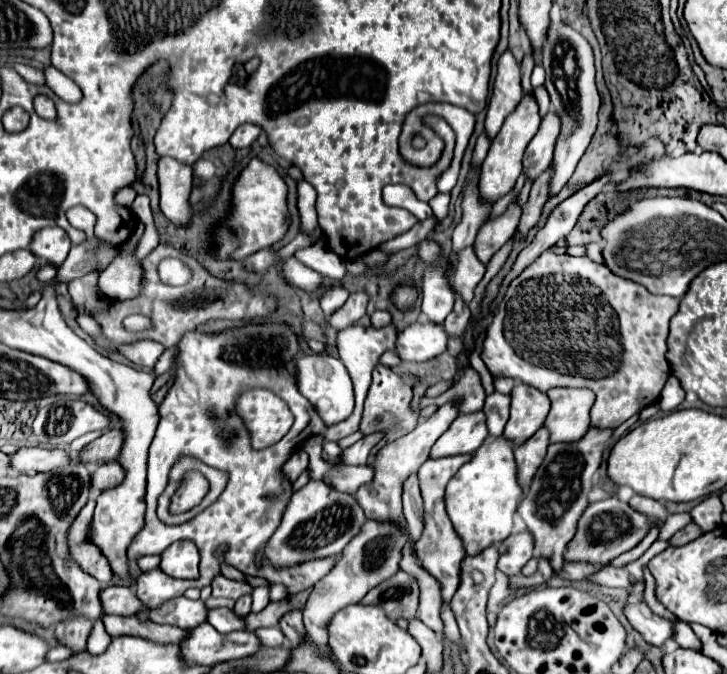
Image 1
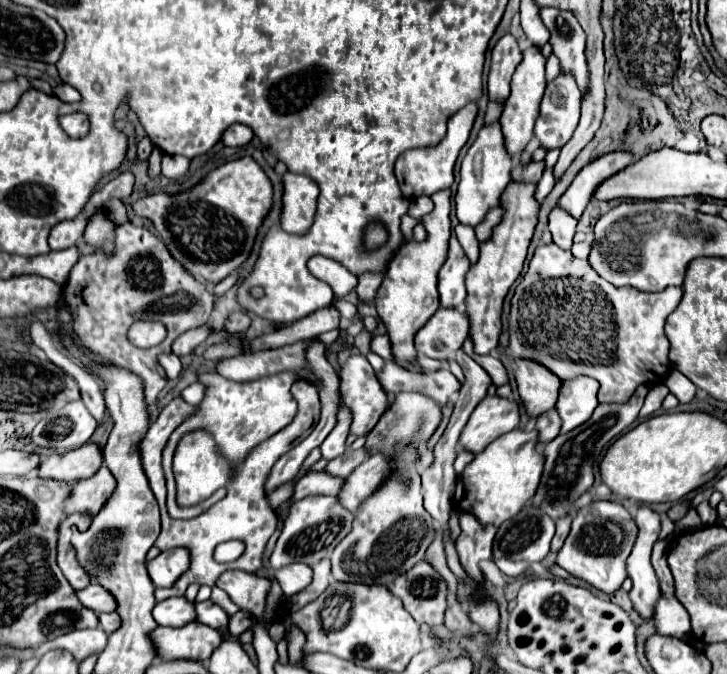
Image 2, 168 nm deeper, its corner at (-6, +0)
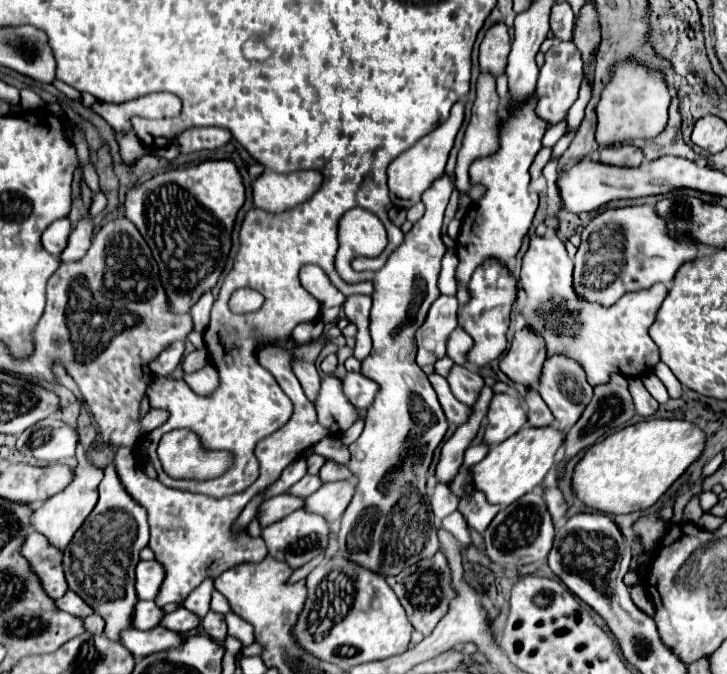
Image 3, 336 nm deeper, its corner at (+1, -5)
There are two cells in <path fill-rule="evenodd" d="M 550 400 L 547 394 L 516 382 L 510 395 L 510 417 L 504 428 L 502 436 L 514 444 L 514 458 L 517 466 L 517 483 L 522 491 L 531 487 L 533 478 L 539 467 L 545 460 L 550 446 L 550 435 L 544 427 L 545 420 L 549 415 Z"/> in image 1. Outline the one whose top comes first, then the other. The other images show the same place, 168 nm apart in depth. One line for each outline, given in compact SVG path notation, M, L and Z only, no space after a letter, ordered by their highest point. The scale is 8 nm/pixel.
M516 382L510 395L510 417L502 436L514 447L521 446L544 427L549 415L550 400L547 394Z
M542 427L527 442L521 446L514 447L517 483L519 483L522 491L526 491L531 487L537 470L545 460L549 446L549 432L545 427Z

